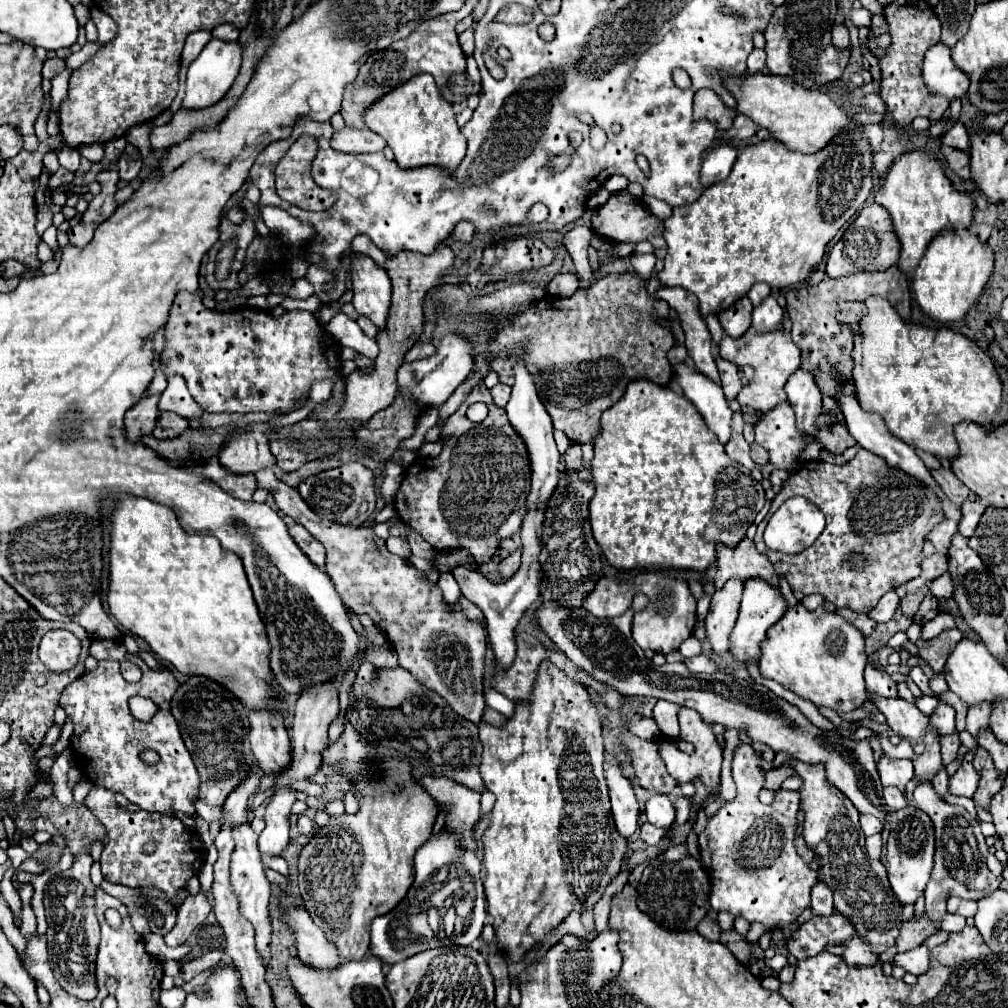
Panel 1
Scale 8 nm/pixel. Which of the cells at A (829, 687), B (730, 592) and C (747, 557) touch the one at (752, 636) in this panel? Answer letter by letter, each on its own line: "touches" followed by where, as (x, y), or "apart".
A: touches (767, 632)
B: touches (737, 615)
C: touches (762, 580)

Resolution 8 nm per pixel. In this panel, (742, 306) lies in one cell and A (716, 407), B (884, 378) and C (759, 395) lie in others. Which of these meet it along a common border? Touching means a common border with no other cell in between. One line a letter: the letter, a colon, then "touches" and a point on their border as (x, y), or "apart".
A: apart
B: apart
C: touches (739, 336)

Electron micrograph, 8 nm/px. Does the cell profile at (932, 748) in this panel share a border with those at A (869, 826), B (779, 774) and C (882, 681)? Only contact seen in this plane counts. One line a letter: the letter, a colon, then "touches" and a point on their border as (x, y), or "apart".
A: apart
B: apart
C: apart

